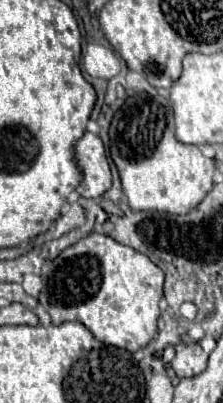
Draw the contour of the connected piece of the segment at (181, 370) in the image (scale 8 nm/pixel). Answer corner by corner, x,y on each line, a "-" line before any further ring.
199,343
195,345
177,345
177,355
171,361
177,377
195,377
205,371
207,367
207,353
201,349

